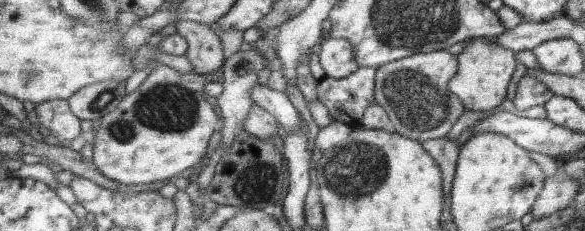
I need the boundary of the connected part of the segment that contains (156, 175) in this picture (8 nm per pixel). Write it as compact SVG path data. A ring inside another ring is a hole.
M167 65L157 66L138 88L120 101L115 111L100 119L101 125L92 136L92 160L102 174L126 184L130 190L137 190L138 188L132 188L134 184L147 186L159 180L165 182L168 178L178 177L180 172L198 164L202 156L211 152L221 130L218 107L212 107L204 98L204 86L210 81L206 75L184 74Z

